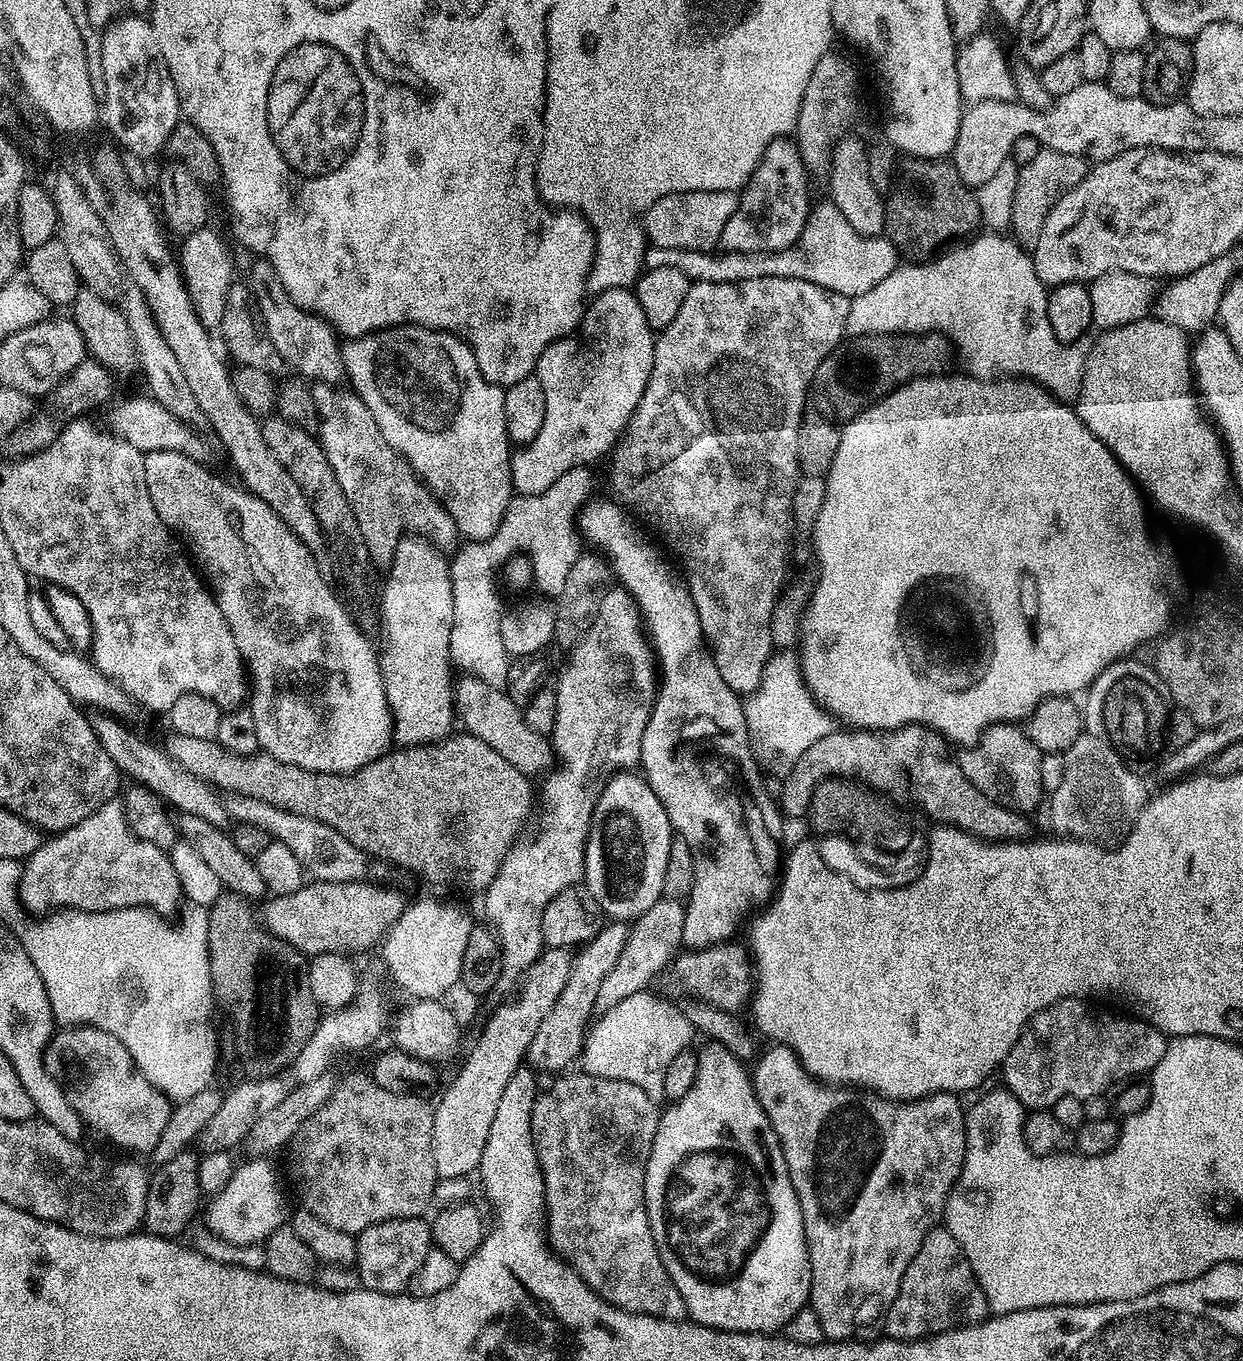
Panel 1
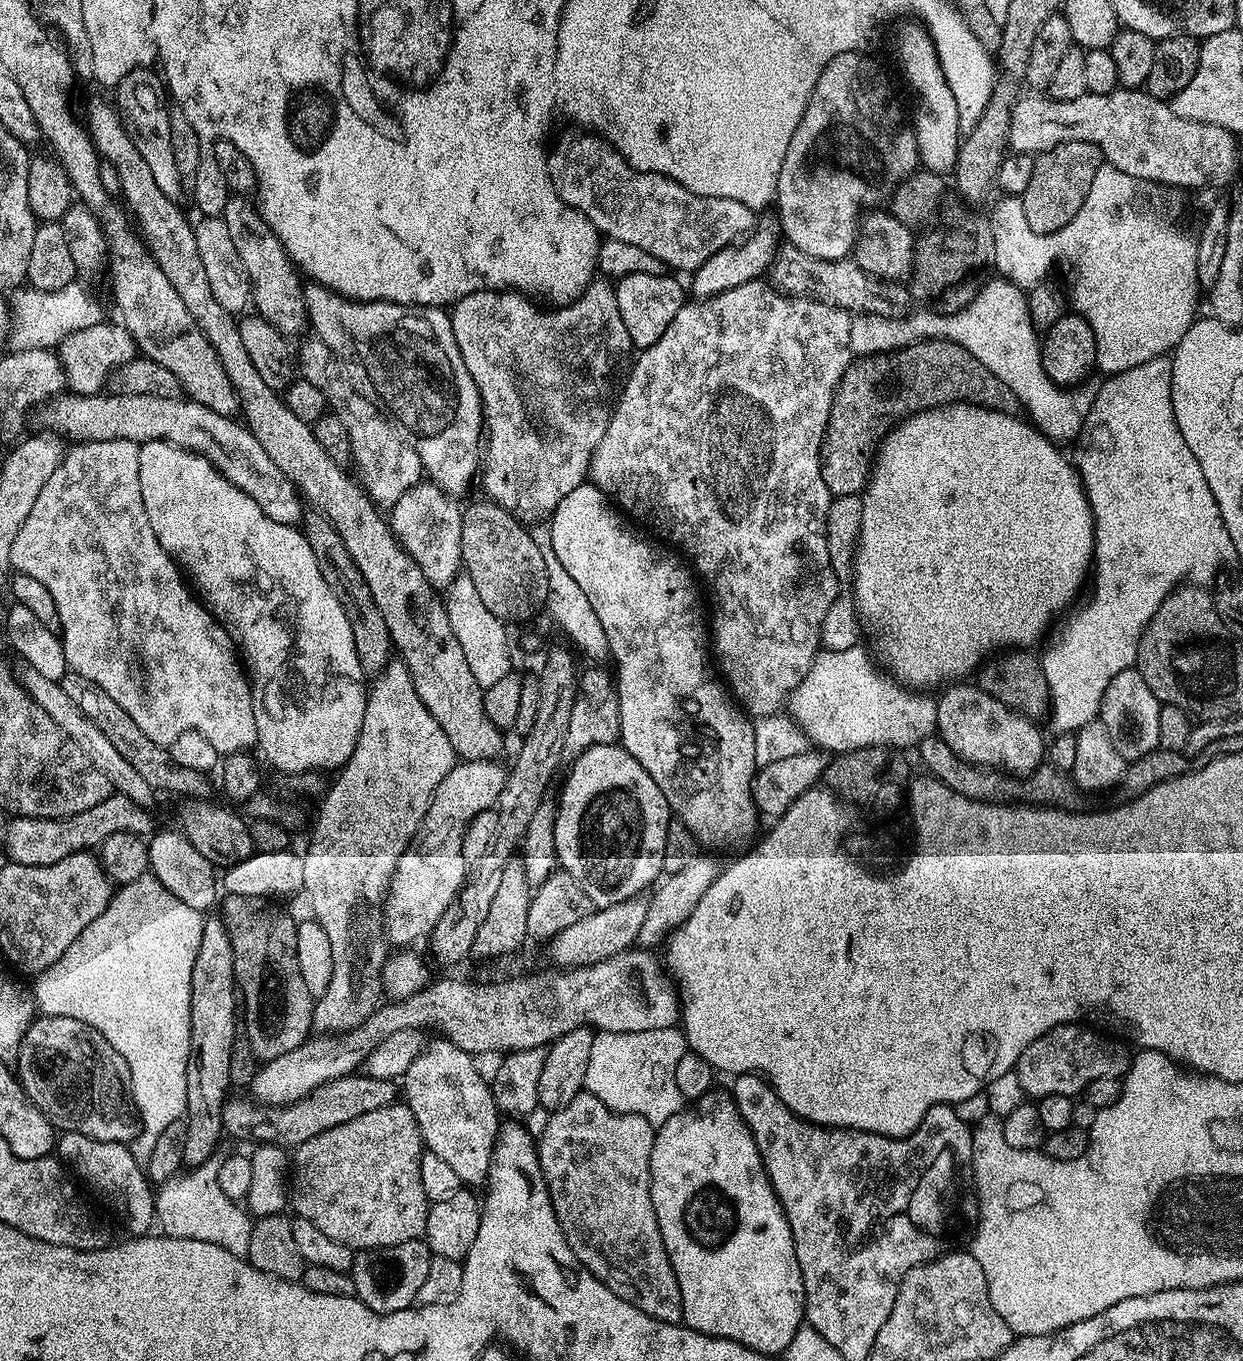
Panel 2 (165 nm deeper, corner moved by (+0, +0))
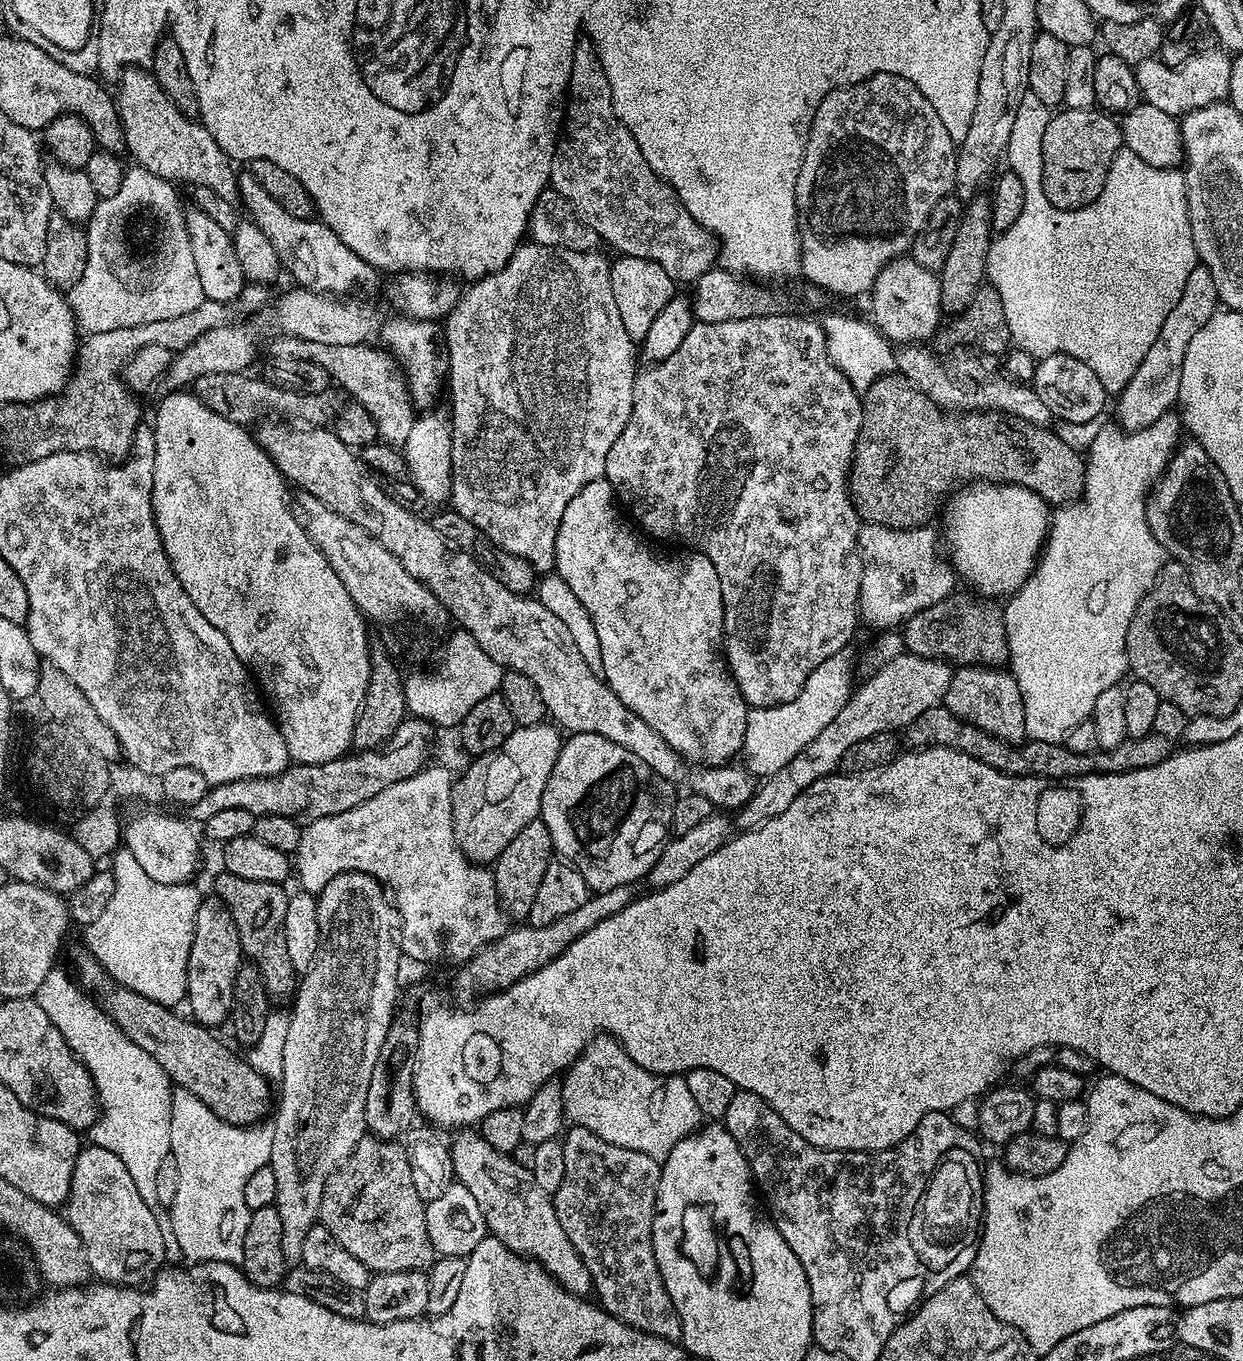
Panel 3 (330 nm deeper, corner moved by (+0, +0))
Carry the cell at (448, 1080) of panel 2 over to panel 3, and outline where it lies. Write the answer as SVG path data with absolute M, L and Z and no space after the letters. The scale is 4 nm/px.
M460 1130L455 1136L456 1141L450 1144L452 1175L478 1201L485 1229L510 1251L542 1265L556 1283L563 1284L575 1296L587 1297L593 1291L590 1270L586 1270L570 1238L566 1238L566 1230L562 1230L562 1222L556 1217L555 1203L549 1193L539 1188L531 1171L512 1160L516 1158L509 1153L494 1150L479 1131Z

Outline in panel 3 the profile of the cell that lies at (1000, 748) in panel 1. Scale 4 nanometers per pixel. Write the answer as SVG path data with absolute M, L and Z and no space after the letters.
M957 667L942 704L950 710L950 714L994 734L994 738L1004 740L1007 744L1021 743L1028 736L1022 690L1016 677L1004 668Z

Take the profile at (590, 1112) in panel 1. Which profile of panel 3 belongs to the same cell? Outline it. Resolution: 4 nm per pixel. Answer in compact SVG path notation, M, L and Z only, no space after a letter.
M575 1126L563 1133L562 1143L566 1170L562 1184L554 1193L556 1217L558 1222L562 1222L562 1230L566 1230L566 1238L570 1238L574 1250L578 1250L583 1258L586 1270L590 1270L595 1299L604 1311L630 1327L649 1332L663 1340L679 1341L680 1319L674 1310L674 1302L670 1302L670 1294L666 1294L652 1245L652 1215L656 1212L661 1161L638 1150L614 1146L598 1138L598 1134Z

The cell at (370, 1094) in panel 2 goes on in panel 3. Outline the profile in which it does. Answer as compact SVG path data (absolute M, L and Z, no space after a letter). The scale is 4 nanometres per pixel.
M87 954L81 956L76 964L80 971L80 986L93 993L100 992L98 1003L104 1013L128 1038L155 1058L177 1089L194 1094L199 1100L206 1102L206 1106L210 1106L210 1110L214 1110L218 1118L239 1128L259 1124L267 1117L264 1116L267 1112L269 1115L274 1104L273 1085L262 1073L254 1071L241 1053L239 1056L226 1045L220 1044L213 1029L197 1024L191 1018L183 1020L171 1007L123 988L110 979L95 958Z

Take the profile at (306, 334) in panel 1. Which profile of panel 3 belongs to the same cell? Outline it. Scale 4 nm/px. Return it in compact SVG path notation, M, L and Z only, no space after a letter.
M129 68L119 77L120 96L118 92L118 107L120 110L120 121L124 131L124 148L133 156L135 163L139 167L145 168L150 174L154 174L163 180L192 184L196 188L209 188L214 190L222 198L235 201L240 194L238 183L238 172L235 172L233 161L228 159L228 155L214 142L210 130L206 130L204 125L182 114L174 102L160 89L158 82L153 78L151 71L143 68Z

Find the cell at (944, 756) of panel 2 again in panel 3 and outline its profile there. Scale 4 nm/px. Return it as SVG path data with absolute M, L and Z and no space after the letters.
M943 706L918 714L918 718L914 718L914 722L908 725L906 735L913 740L916 748L953 748L962 754L970 754L970 758L1007 776L1041 776L1054 781L1071 776L1085 776L1091 772L1144 770L1146 766L1158 766L1158 762L1166 762L1166 758L1170 758L1174 751L1174 742L1170 738L1162 738L1162 734L1153 731L1145 736L1131 737L1114 749L1097 750L1091 756L1074 754L1063 743L1029 739L1027 742L1007 744L1004 740L994 738L994 734L950 714L950 710Z

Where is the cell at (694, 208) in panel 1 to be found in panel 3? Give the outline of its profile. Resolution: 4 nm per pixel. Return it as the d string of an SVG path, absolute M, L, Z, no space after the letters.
M591 39L579 41L572 59L572 73L568 79L566 97L566 115L562 121L562 135L556 141L556 153L552 159L552 179L550 188L569 200L573 210L592 227L605 245L617 248L617 253L634 258L650 258L650 262L658 262L666 274L674 282L689 280L698 281L718 264L718 240L707 228L704 228L684 209L676 192L663 178L650 167L646 158L642 158L642 150L638 150L638 142L634 142L634 134L626 130L626 126L612 109L612 87L600 55Z

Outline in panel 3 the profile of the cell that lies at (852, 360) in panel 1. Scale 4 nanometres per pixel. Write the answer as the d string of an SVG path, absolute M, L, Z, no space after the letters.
M889 374L880 376L869 388L863 389L862 403L864 413L862 414L862 426L858 434L858 442L854 446L852 455L852 468L848 471L848 494L852 497L852 505L856 507L856 513L860 515L861 521L870 524L881 524L887 528L923 528L930 520L938 516L945 507L946 501L957 491L958 486L967 486L973 482L1003 482L1006 484L1020 484L1024 488L1043 498L1049 506L1067 506L1074 500L1080 499L1084 494L1084 466L1085 457L1075 452L1066 442L1062 442L1059 434L1052 430L1045 430L1042 438L1036 438L1032 434L1024 434L1020 430L1009 430L1009 432L990 432L990 424L984 424L982 420L973 422L972 419L961 415L959 420L947 420L945 413L936 404L932 403L917 389L910 381L901 374Z

